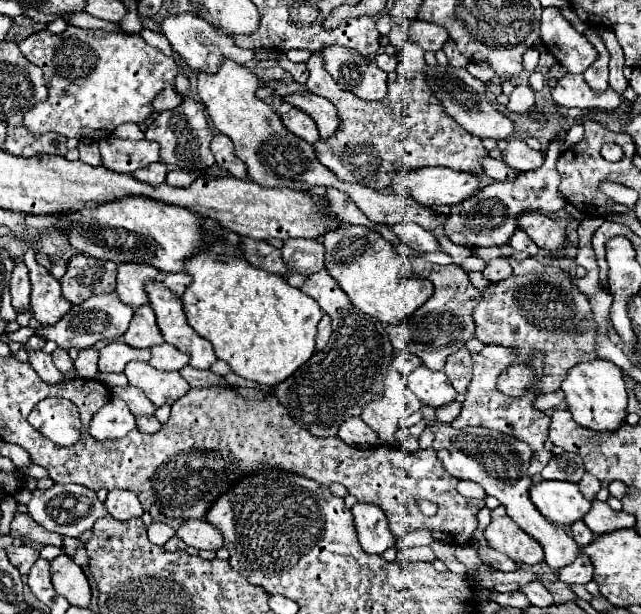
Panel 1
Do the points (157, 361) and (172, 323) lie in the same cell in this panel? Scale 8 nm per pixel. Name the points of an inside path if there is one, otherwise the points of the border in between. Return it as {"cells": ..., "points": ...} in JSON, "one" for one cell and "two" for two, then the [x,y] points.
{"cells":"two","points":[[164,342],[168,343],[169,345],[173,345],[173,347],[177,347],[179,351],[186,353],[190,359],[189,364]]}

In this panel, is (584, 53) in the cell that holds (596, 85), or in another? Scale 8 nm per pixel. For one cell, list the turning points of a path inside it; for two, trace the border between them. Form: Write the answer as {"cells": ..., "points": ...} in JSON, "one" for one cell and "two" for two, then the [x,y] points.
{"cells":"two","points":[[583,74],[589,68],[589,66],[596,61],[597,58],[597,50],[593,47],[593,44],[585,37],[585,34]]}

